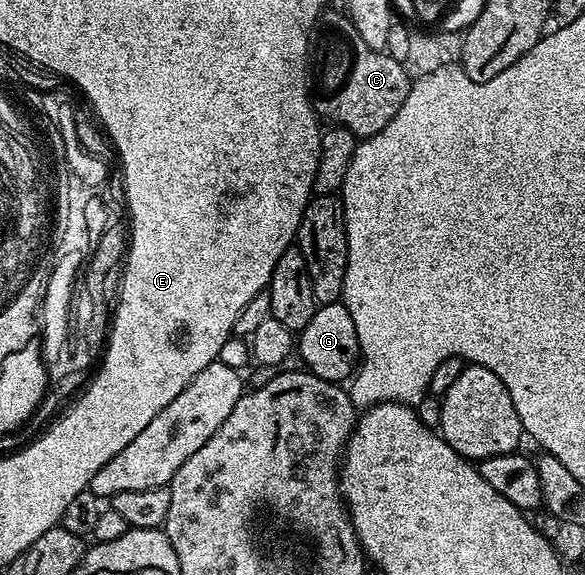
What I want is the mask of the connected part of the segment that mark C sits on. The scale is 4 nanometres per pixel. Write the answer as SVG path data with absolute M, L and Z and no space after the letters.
M359 38L356 47L358 61L353 78L337 101L338 106L342 106L342 110L338 110L337 125L350 130L355 139L361 140L380 132L380 128L384 128L384 124L388 124L388 120L400 112L400 104L404 104L408 96L412 79L406 74L403 63L397 62L392 55L368 48L368 44Z

